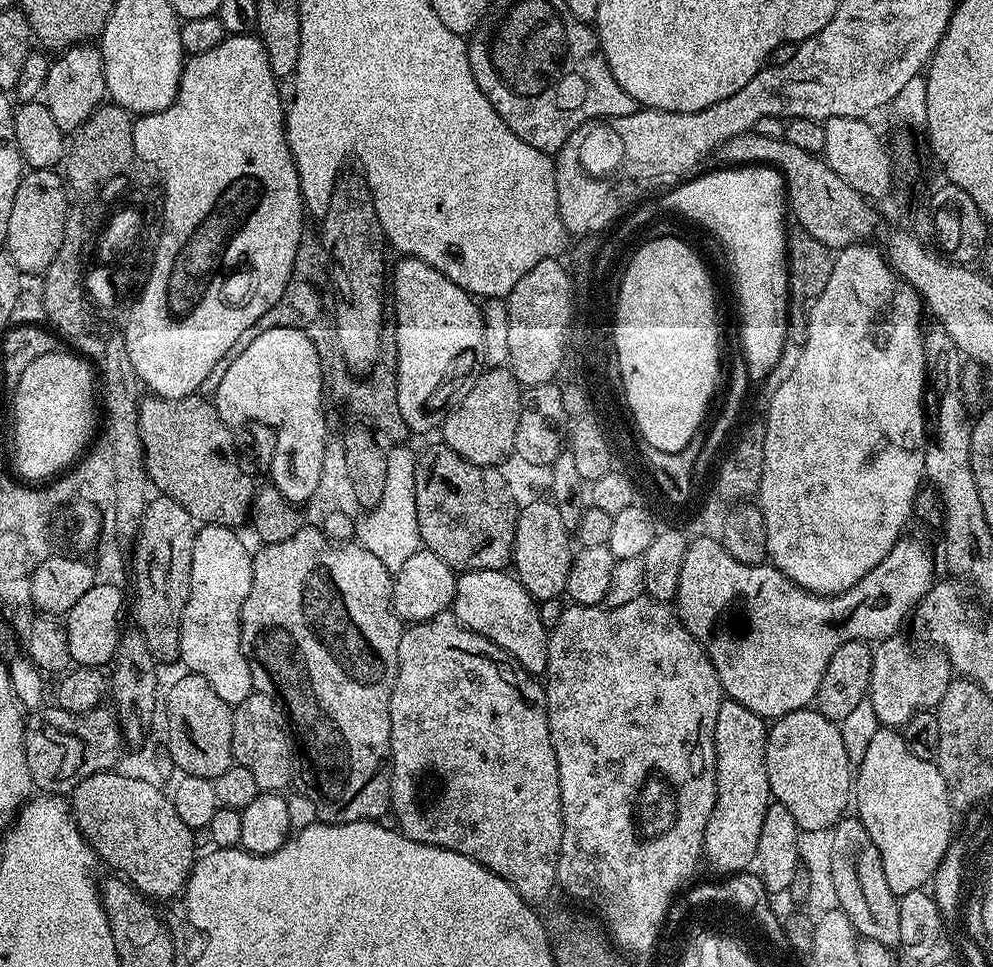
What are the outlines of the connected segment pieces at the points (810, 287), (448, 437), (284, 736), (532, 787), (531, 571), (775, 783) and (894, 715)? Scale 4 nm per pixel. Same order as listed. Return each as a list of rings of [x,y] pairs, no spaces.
[[[792,226],[786,232],[786,259],[788,262],[788,329],[782,346],[782,354],[774,366],[772,373],[777,384],[786,382],[790,374],[794,374],[794,366],[798,366],[798,358],[802,358],[802,350],[808,337],[808,319],[812,313],[812,303],[826,290],[826,282],[830,282],[830,270],[834,259],[833,249],[822,246],[814,234],[799,226]]]
[[[488,368],[468,389],[464,397],[451,409],[447,409],[444,423],[438,432],[442,443],[454,450],[466,462],[474,462],[478,466],[495,468],[507,460],[516,451],[514,432],[518,430],[518,410],[520,409],[520,393],[522,385],[514,378],[511,368]]]
[[[254,690],[248,695],[246,702],[235,705],[232,714],[232,725],[234,726],[234,734],[232,735],[233,761],[246,766],[246,770],[250,770],[250,774],[254,774],[254,782],[258,782],[260,791],[283,793],[289,787],[287,784],[291,780],[293,783],[296,776],[296,754],[298,749],[286,727],[286,721],[280,711],[280,705],[276,703],[274,698]]]
[[[451,611],[438,614],[420,624],[408,624],[401,631],[398,642],[398,674],[390,698],[390,746],[392,755],[392,803],[391,815],[396,815],[395,823],[399,831],[414,842],[454,850],[466,854],[474,862],[486,866],[498,878],[502,878],[526,903],[540,906],[540,903],[557,887],[556,867],[562,846],[562,802],[558,782],[558,758],[552,749],[550,726],[548,725],[548,693],[545,685],[540,684],[535,675],[529,674],[509,657],[494,642],[482,638],[470,630]]]
[[[537,498],[531,504],[523,505],[519,509],[516,518],[516,537],[512,547],[512,564],[514,565],[514,575],[522,582],[522,586],[531,594],[533,600],[554,600],[563,597],[566,592],[566,578],[570,574],[574,548],[568,545],[570,533],[562,526],[561,515],[555,508],[551,499]]]
[[[811,707],[799,708],[796,712],[791,712],[785,716],[777,716],[771,721],[768,737],[766,738],[766,774],[770,782],[770,790],[772,791],[771,799],[775,803],[786,806],[786,810],[790,810],[790,814],[794,814],[794,822],[800,827],[801,833],[808,832],[824,832],[827,833],[837,820],[845,815],[846,809],[849,807],[850,797],[854,792],[854,768],[848,765],[848,744],[844,741],[844,736],[840,733],[841,725],[837,721],[826,718],[821,712],[813,710]]]
[[[900,634],[890,636],[875,645],[866,697],[867,703],[872,703],[872,712],[880,719],[879,723],[894,729],[899,729],[914,714],[939,708],[942,694],[946,694],[948,682],[954,676],[954,669],[943,652],[932,646],[919,652],[902,637]]]

